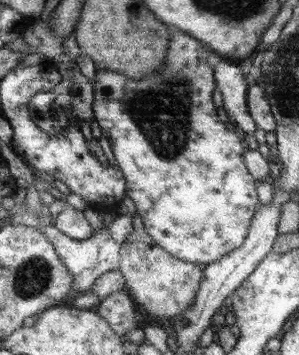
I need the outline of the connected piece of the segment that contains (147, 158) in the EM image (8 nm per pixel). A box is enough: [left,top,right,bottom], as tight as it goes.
[93,28,261,266]

